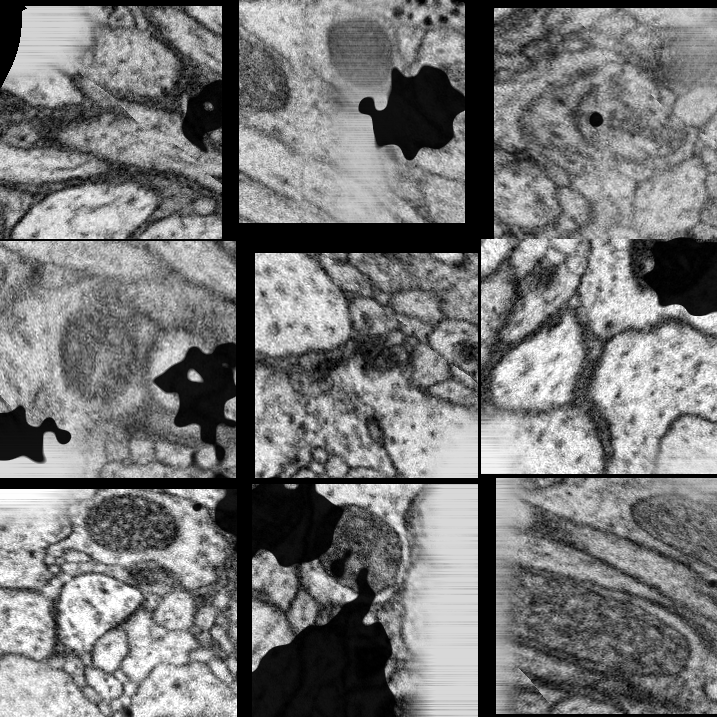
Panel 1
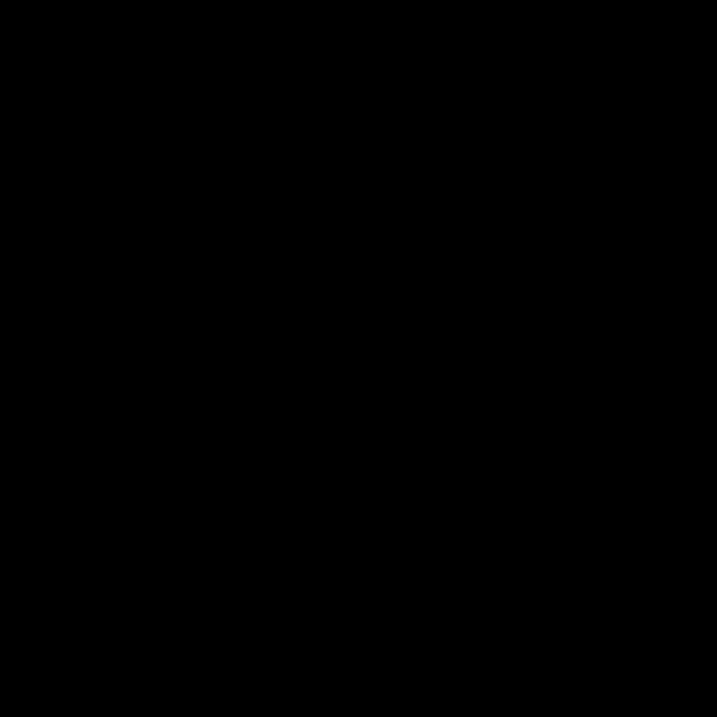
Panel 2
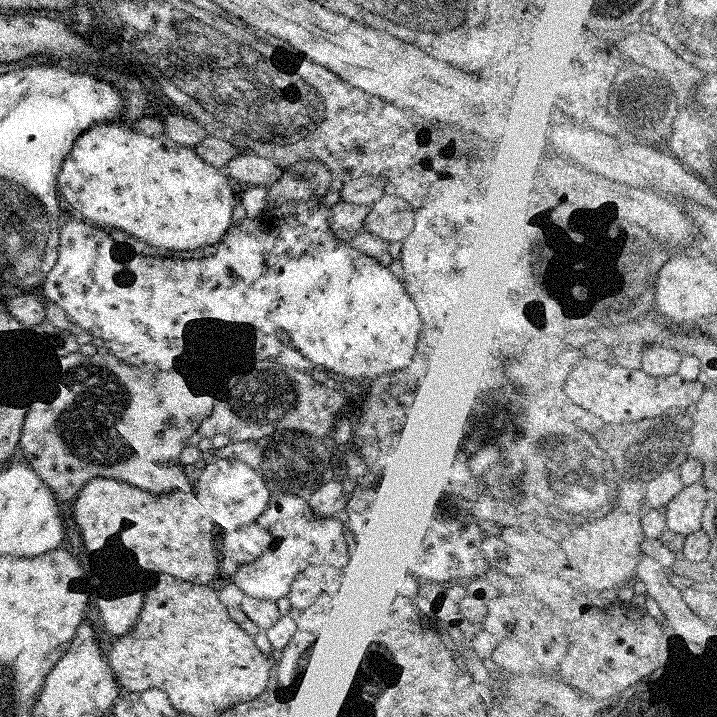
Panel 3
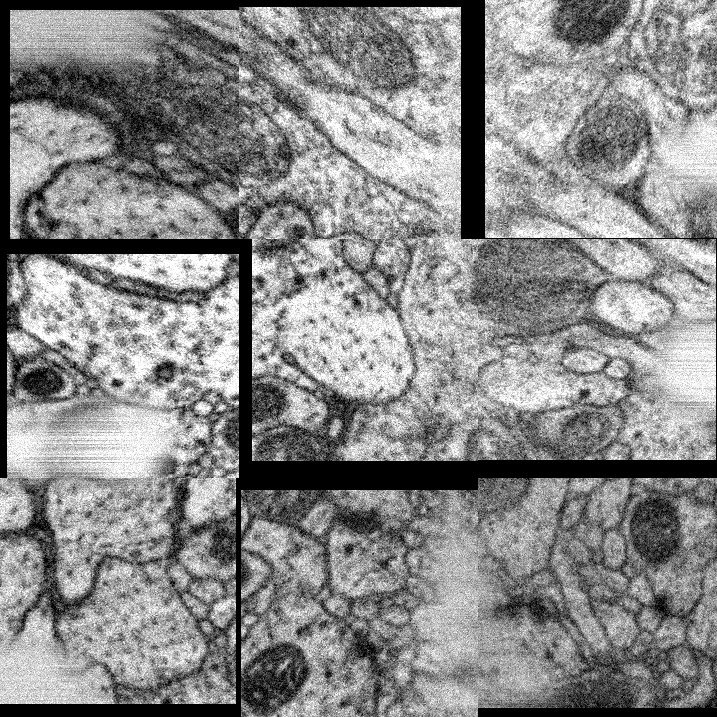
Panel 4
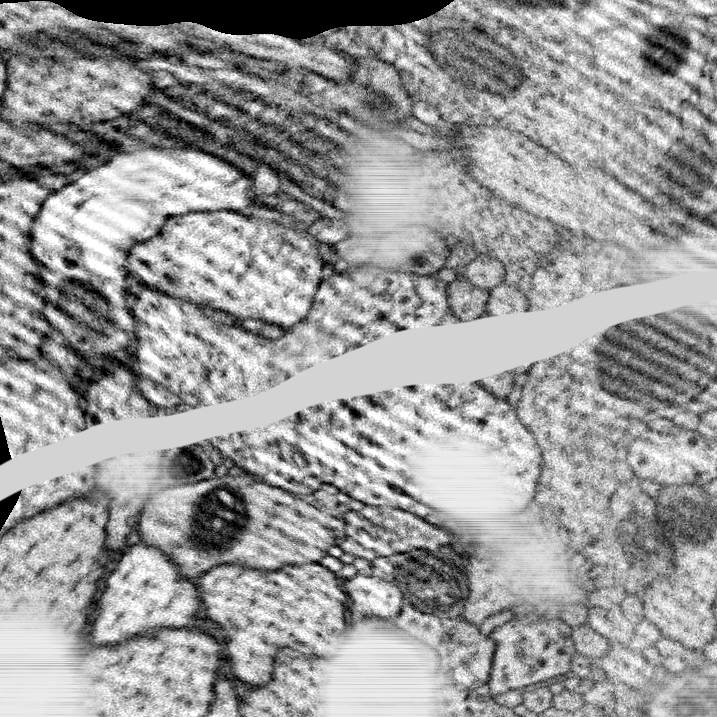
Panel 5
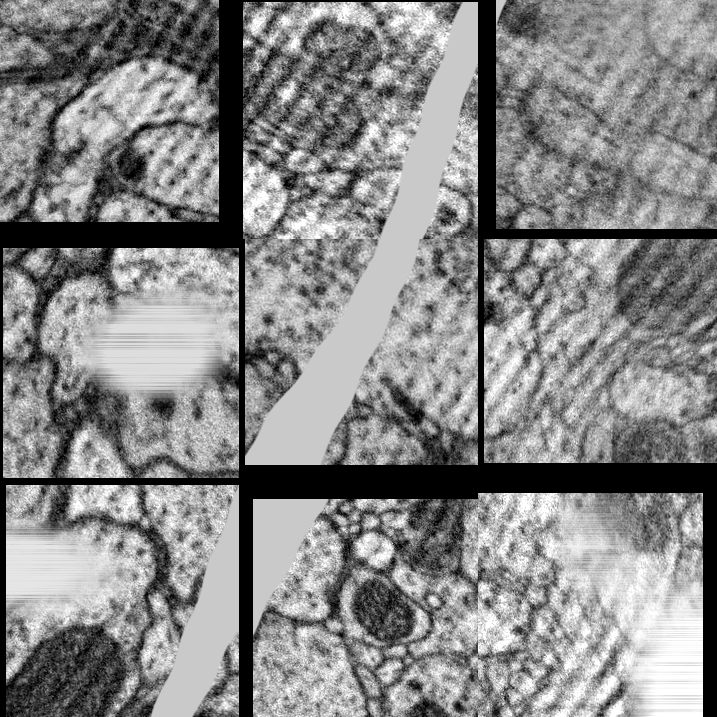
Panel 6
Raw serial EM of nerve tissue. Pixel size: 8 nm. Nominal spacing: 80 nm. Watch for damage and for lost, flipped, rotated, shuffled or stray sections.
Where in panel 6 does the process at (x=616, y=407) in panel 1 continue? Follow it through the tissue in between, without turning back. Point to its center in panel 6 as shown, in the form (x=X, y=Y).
(x=214, y=526)

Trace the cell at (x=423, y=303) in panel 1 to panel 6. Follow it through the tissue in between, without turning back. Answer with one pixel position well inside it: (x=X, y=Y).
(x=534, y=223)

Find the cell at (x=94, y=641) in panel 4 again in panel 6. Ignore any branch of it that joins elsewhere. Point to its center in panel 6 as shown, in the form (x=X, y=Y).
(x=298, y=679)

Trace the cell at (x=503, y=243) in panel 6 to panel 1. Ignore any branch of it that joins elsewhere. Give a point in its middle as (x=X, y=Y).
(x=429, y=365)

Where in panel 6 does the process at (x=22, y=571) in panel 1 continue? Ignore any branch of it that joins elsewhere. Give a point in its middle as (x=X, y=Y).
(x=197, y=425)

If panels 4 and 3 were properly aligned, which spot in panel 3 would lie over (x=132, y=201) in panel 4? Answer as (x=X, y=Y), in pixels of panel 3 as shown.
(x=156, y=160)

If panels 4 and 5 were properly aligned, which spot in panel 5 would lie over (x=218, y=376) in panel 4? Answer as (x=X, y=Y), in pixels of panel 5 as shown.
(x=328, y=468)

